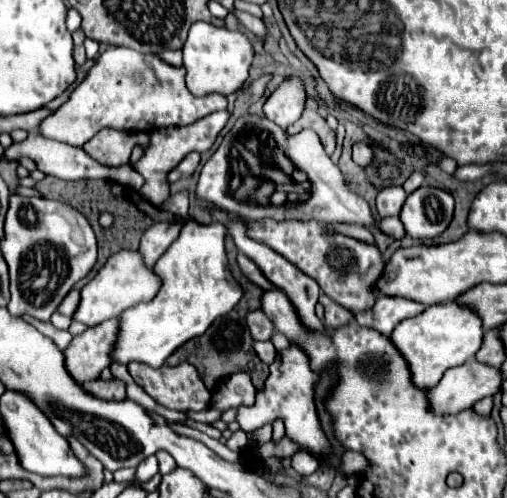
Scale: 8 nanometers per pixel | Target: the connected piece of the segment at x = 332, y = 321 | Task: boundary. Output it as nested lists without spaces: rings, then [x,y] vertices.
[[[321,293],[319,303],[325,307],[325,325],[329,327],[339,327],[339,325],[347,325],[349,319],[353,319],[353,313],[345,311],[341,305],[333,303],[325,293]]]

